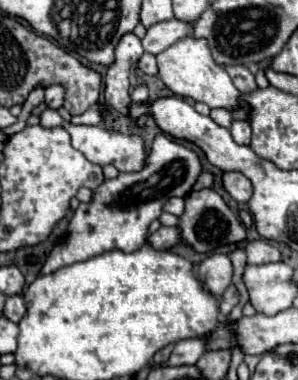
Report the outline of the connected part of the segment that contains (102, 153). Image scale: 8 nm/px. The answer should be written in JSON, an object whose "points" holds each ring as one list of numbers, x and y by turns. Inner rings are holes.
{"points":[[46,109,40,113,40,125,42,127,64,127,70,137,72,137,72,145,74,149,78,149,80,153,84,153,84,157,90,163,96,163,100,167,104,165,114,165,118,171,138,171,144,165,146,159,146,151,144,151,144,143,138,135,122,135,122,133,112,133,106,127,98,125,98,127,90,127,90,125,72,125,68,121,64,121,58,111]]}

